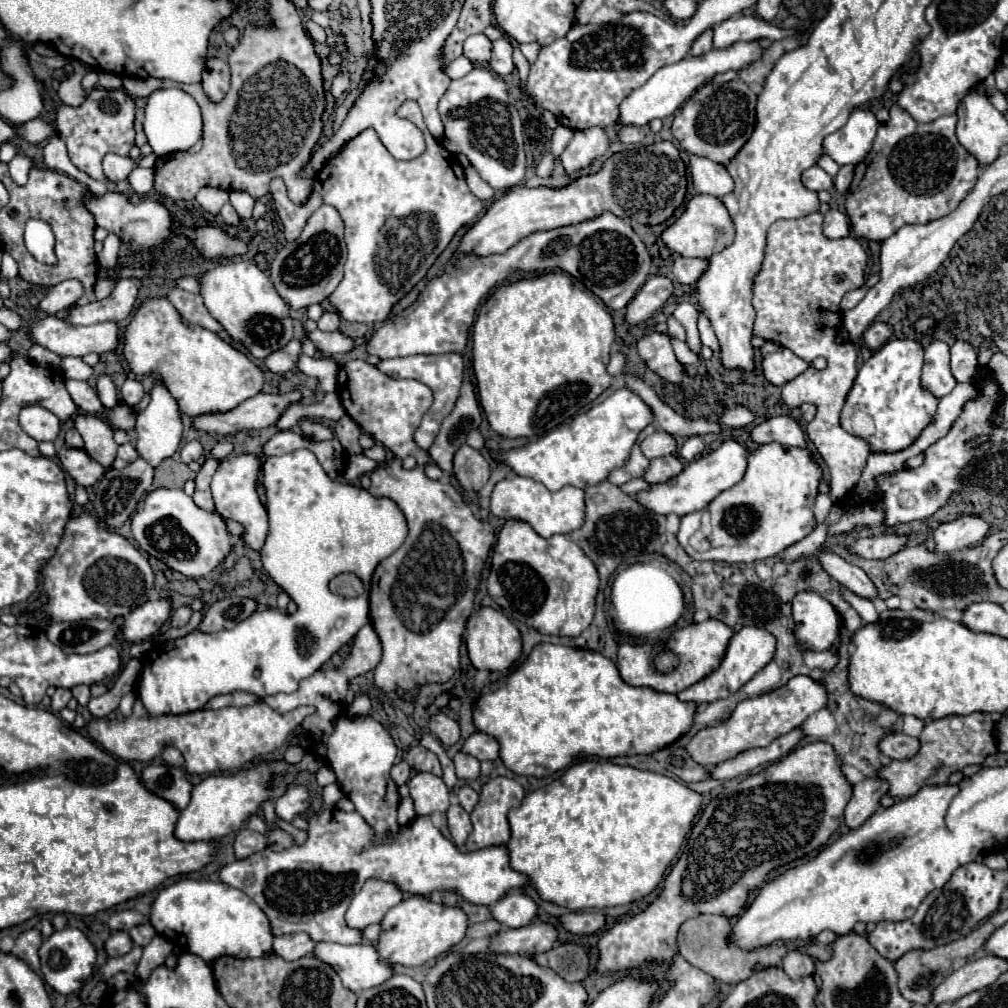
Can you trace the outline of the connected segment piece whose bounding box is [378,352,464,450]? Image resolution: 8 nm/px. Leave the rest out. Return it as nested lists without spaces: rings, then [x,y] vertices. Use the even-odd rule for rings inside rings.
[[[448,352],[448,354],[434,354],[434,356],[404,356],[404,358],[390,358],[390,360],[382,360],[378,364],[378,368],[388,374],[388,376],[394,376],[394,378],[414,378],[414,380],[420,380],[424,382],[432,394],[434,394],[434,402],[430,406],[430,410],[424,414],[422,418],[422,424],[418,426],[416,434],[414,434],[414,440],[420,448],[428,450],[430,444],[434,442],[440,426],[442,426],[442,420],[446,418],[446,414],[450,414],[450,410],[454,408],[454,402],[458,398],[458,392],[460,392],[460,384],[462,384],[462,376],[464,376],[464,360],[458,352]]]

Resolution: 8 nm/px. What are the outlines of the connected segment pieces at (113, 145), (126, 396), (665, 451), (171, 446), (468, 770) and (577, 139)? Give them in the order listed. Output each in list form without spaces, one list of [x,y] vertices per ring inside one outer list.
[[[94,88],[86,102],[80,106],[60,106],[56,114],[56,132],[68,146],[68,156],[72,164],[86,172],[94,180],[104,180],[102,172],[102,158],[104,154],[120,154],[128,156],[130,148],[134,146],[134,100],[126,96],[122,90],[104,90]]]
[[[128,378],[126,382],[124,382],[124,386],[122,386],[122,402],[126,404],[126,406],[130,406],[130,408],[136,408],[138,404],[140,404],[140,400],[144,398],[144,388],[142,388],[142,384],[138,382],[138,380],[134,380],[134,378]]]
[[[658,428],[654,434],[646,436],[642,442],[640,442],[640,448],[642,452],[648,456],[648,458],[660,458],[660,456],[670,456],[676,452],[676,438],[672,434],[668,434],[666,430]]]
[[[156,380],[152,394],[150,394],[150,404],[146,406],[146,410],[138,412],[138,420],[136,420],[136,452],[140,458],[144,458],[152,468],[160,466],[162,460],[170,458],[176,450],[179,449],[183,433],[183,424],[178,410],[178,402],[176,398],[170,394],[170,390],[166,388],[164,380]]]
[[[458,752],[454,756],[454,766],[456,766],[458,778],[464,778],[464,780],[476,780],[476,778],[480,778],[480,760],[474,758],[474,756],[470,756],[470,754]]]
[[[586,128],[576,130],[570,144],[564,148],[560,160],[564,170],[570,174],[574,170],[586,168],[594,158],[602,156],[608,150],[608,134],[604,128]]]

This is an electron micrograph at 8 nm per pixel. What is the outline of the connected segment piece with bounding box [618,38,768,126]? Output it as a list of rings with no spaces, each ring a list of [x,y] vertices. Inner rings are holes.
[[[758,38],[752,42],[736,42],[728,48],[716,50],[712,48],[710,52],[702,54],[702,56],[686,56],[684,60],[664,66],[662,70],[658,70],[658,74],[654,74],[654,78],[650,78],[644,86],[640,86],[638,90],[634,90],[634,94],[630,94],[630,98],[626,98],[620,106],[620,124],[636,124],[636,126],[644,126],[654,118],[666,118],[672,116],[682,102],[686,102],[702,84],[710,82],[716,74],[726,72],[726,70],[742,70],[754,62],[758,62],[766,50],[766,40]]]

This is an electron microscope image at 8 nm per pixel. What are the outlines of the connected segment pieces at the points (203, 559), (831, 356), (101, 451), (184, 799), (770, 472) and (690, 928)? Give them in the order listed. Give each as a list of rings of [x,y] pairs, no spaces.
[[[158,488],[150,492],[144,506],[132,516],[132,534],[144,552],[188,578],[210,574],[232,552],[230,534],[222,516],[216,510],[196,506],[192,496],[178,488]]]
[[[812,212],[806,218],[778,220],[770,226],[762,268],[754,276],[752,286],[752,306],[756,310],[754,336],[790,348],[808,364],[818,356],[826,358],[828,364],[824,370],[810,366],[804,374],[786,382],[782,386],[782,402],[790,408],[798,408],[804,402],[818,406],[818,412],[806,432],[830,468],[832,498],[842,500],[856,488],[870,452],[862,438],[856,438],[840,428],[840,410],[858,370],[854,344],[836,344],[834,336],[842,320],[838,304],[846,292],[864,284],[868,256],[860,242],[852,236],[840,240],[826,238],[822,224],[824,214]]]
[[[92,414],[74,416],[74,428],[82,436],[86,444],[84,450],[90,454],[90,458],[110,468],[116,458],[116,450],[118,450],[112,428],[100,416],[92,416]]]
[[[152,764],[142,770],[140,778],[148,790],[172,802],[178,810],[184,810],[188,806],[192,784],[186,778],[182,768],[166,766],[166,764]]]
[[[764,444],[748,456],[744,478],[710,502],[706,510],[682,516],[680,546],[698,560],[758,562],[782,554],[816,528],[814,502],[822,468],[806,448]]]
[[[702,914],[698,918],[686,920],[680,926],[680,932],[678,932],[680,954],[692,966],[704,970],[706,974],[710,974],[712,978],[716,978],[724,984],[738,984],[738,982],[748,980],[758,970],[764,970],[764,968],[770,968],[770,966],[780,966],[782,958],[788,954],[786,946],[774,946],[774,944],[758,946],[758,948],[752,948],[752,950],[742,950],[730,940],[730,934],[732,934],[732,924],[724,916]]]

